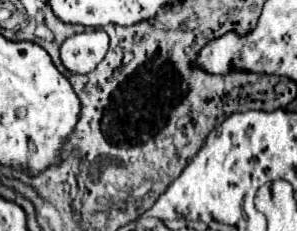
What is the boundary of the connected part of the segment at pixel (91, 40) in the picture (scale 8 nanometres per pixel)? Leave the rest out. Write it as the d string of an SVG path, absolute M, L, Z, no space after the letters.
M85 30L69 36L59 50L63 66L71 74L87 74L97 68L109 48L109 36L105 30Z

